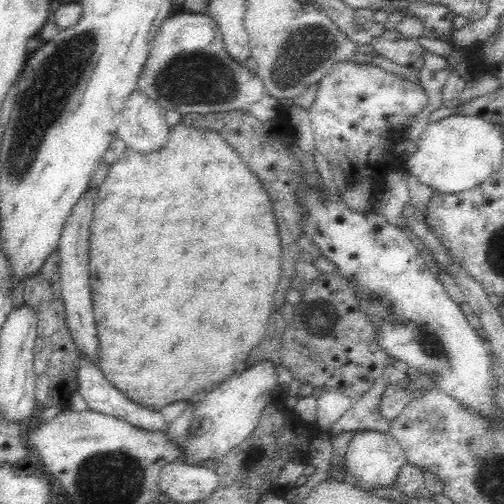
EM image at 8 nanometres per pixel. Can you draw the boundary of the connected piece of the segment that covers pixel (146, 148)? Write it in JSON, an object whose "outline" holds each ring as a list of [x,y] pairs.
{"outline":[[[136,89],[118,114],[117,136],[139,153],[160,150],[168,142],[166,110]]]}

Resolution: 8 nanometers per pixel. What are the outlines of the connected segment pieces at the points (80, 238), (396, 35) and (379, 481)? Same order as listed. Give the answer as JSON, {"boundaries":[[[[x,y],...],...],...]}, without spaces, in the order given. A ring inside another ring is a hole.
{"boundaries":[[[[88,187],[80,200],[74,205],[70,216],[67,216],[65,220],[57,248],[60,257],[61,295],[67,315],[67,326],[78,353],[88,355],[90,361],[94,361],[95,364],[98,364],[98,334],[96,333],[94,310],[92,310],[88,242],[90,238],[90,222],[92,222],[98,190],[99,187]]],[[[386,29],[380,36],[373,37],[370,45],[378,55],[402,66],[412,66],[423,52],[417,39],[404,37],[396,29]]],[[[361,430],[355,431],[355,433],[348,444],[345,455],[346,468],[352,473],[351,484],[369,493],[378,486],[392,487],[400,468],[407,463],[400,444],[391,436],[390,432]]]]}

